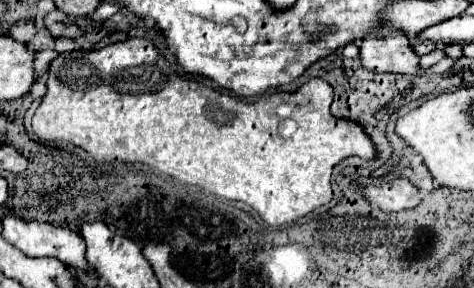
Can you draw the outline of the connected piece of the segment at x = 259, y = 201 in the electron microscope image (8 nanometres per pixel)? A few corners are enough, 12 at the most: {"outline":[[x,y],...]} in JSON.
{"outline":[[148,37],[58,55],[42,143],[146,163],[272,227],[378,155],[332,87],[238,101]]}

